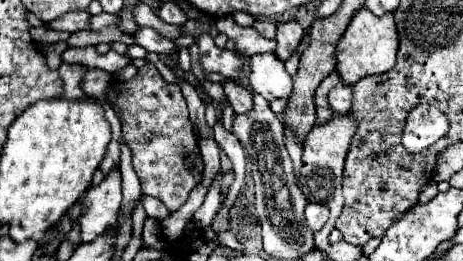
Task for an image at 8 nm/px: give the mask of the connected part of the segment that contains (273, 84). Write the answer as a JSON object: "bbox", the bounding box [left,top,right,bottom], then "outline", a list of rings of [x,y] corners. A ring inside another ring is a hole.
{"bbox":[250,53,292,101],"outline":[[[274,53],[250,57],[250,87],[266,101],[288,99],[292,95],[292,77]]]}

